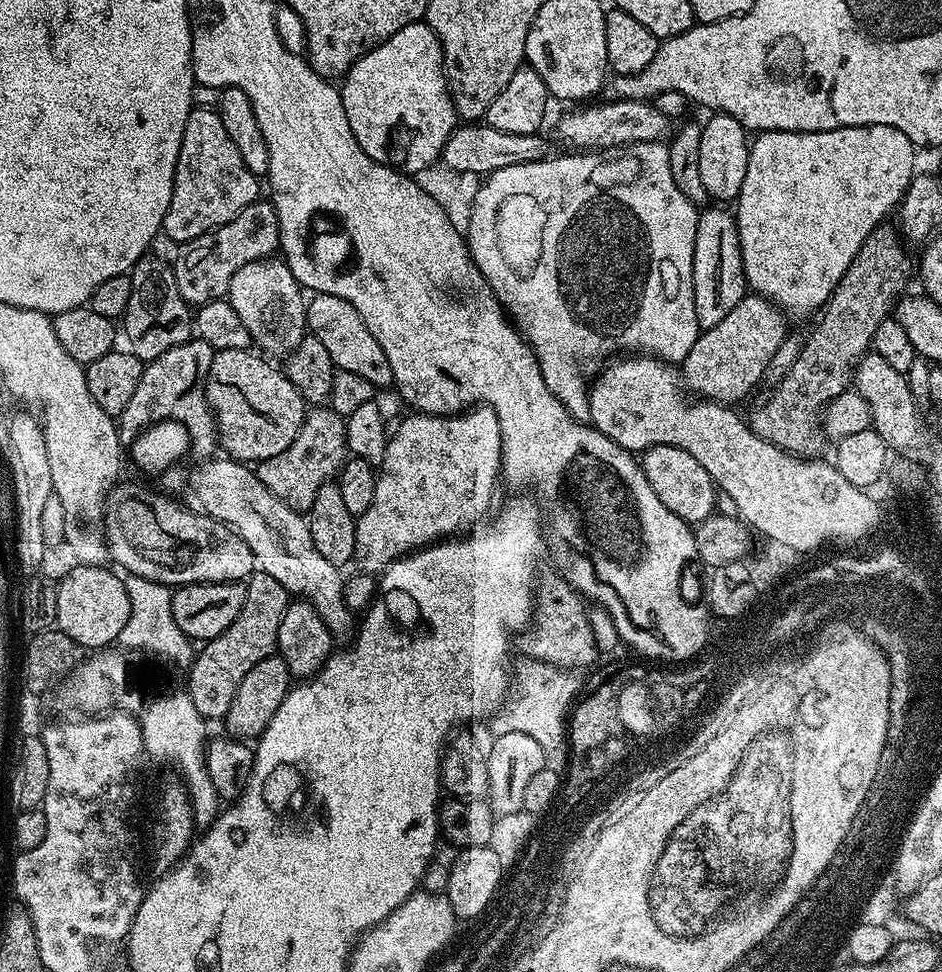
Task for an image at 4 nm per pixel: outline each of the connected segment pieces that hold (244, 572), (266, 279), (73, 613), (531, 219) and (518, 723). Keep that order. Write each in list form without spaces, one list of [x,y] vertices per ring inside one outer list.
[[[123,484],[113,487],[104,518],[108,554],[111,563],[117,564],[117,569],[125,568],[124,572],[129,576],[146,578],[169,586],[244,582],[257,571],[256,559],[250,546],[246,546],[239,534],[222,522],[195,507],[183,508],[178,501],[171,500],[168,496],[151,496],[146,489],[139,488],[136,484]]]
[[[283,259],[255,260],[242,266],[242,270],[238,270],[234,278],[230,278],[226,299],[238,318],[248,327],[252,344],[265,357],[286,358],[303,342],[308,327],[306,292],[296,281],[294,274],[290,274]]]
[[[81,564],[56,584],[57,618],[55,627],[66,633],[84,650],[104,650],[120,639],[130,618],[130,597],[124,580],[115,571],[99,564]]]
[[[667,143],[630,144],[619,151],[588,150],[583,154],[574,155],[578,156],[556,154],[546,160],[515,164],[487,173],[477,191],[477,197],[474,198],[466,239],[468,253],[472,255],[472,261],[478,266],[488,287],[495,292],[496,299],[522,329],[524,339],[532,345],[536,361],[540,363],[540,373],[550,394],[554,394],[554,398],[558,398],[558,402],[564,404],[568,413],[576,420],[588,422],[590,421],[588,409],[590,378],[595,377],[601,371],[602,365],[609,357],[613,354],[624,354],[629,350],[635,350],[640,354],[651,354],[676,366],[684,361],[686,354],[690,354],[690,346],[694,346],[694,342],[700,337],[702,329],[698,326],[698,318],[694,314],[694,286],[692,285],[698,208],[674,184],[674,174],[670,172],[670,154]]]
[[[521,659],[512,674],[513,683],[522,688],[518,689],[514,700],[509,699],[499,711],[495,713],[492,724],[492,734],[520,733],[528,734],[534,742],[542,746],[545,755],[563,751],[567,741],[568,715],[573,705],[574,694],[578,690],[575,676],[567,669],[560,669],[547,662],[536,659]]]

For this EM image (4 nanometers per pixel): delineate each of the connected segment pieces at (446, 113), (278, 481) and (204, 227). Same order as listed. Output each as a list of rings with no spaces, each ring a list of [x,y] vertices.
[[[427,22],[408,24],[405,28],[392,35],[389,40],[383,40],[383,42],[369,50],[366,55],[357,58],[350,66],[350,70],[344,73],[339,89],[342,106],[346,110],[346,122],[350,122],[350,130],[354,134],[354,138],[358,138],[358,146],[362,146],[365,154],[370,158],[374,158],[380,164],[386,164],[389,168],[397,169],[405,174],[415,174],[420,170],[426,170],[427,167],[435,165],[444,153],[444,146],[450,138],[450,134],[458,127],[454,97],[444,75],[444,52],[440,48],[440,39],[437,38],[434,30]]]
[[[312,406],[305,411],[304,421],[290,446],[274,458],[266,458],[255,465],[258,479],[271,490],[275,496],[282,498],[286,506],[295,512],[304,514],[314,502],[318,490],[329,483],[344,467],[349,455],[346,438],[345,417],[339,416],[331,406]]]
[[[193,107],[186,118],[186,130],[182,134],[182,146],[176,163],[172,183],[172,201],[166,210],[163,235],[176,240],[177,245],[190,242],[202,234],[214,231],[230,222],[246,206],[257,203],[262,184],[242,162],[238,146],[226,134],[222,118],[215,107]]]

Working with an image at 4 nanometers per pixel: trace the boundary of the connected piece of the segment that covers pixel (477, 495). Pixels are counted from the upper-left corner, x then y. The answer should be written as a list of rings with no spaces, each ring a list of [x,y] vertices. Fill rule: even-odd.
[[[473,406],[463,414],[453,414],[450,416],[429,416],[427,414],[408,414],[412,416],[408,416],[404,421],[401,422],[400,425],[396,428],[396,433],[394,431],[387,437],[388,445],[385,448],[385,458],[383,462],[378,467],[378,471],[376,474],[376,485],[374,486],[374,502],[370,502],[370,510],[366,510],[366,514],[362,514],[361,516],[355,517],[356,521],[356,537],[354,538],[354,546],[356,547],[356,554],[354,557],[355,563],[359,565],[361,569],[365,572],[371,572],[373,574],[383,573],[385,568],[388,568],[390,565],[394,563],[395,560],[401,560],[402,557],[408,555],[410,552],[416,551],[418,548],[426,548],[430,544],[435,544],[445,538],[455,537],[457,534],[464,534],[469,531],[477,522],[483,521],[485,517],[489,515],[488,507],[492,504],[492,495],[496,492],[496,476],[498,480],[498,473],[500,472],[500,451],[502,450],[502,438],[500,437],[500,427],[498,426],[498,418],[494,414],[494,410],[487,406]]]

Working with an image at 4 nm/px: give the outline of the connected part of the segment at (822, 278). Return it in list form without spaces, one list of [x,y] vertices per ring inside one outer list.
[[[871,124],[865,128],[839,128],[838,130],[826,130],[825,132],[762,132],[751,141],[748,150],[748,165],[746,166],[746,178],[742,182],[742,190],[734,201],[734,215],[736,229],[740,239],[742,250],[742,266],[744,267],[744,279],[747,287],[755,295],[765,298],[783,310],[789,317],[808,316],[812,311],[823,309],[827,304],[836,284],[846,274],[854,254],[866,242],[866,238],[885,219],[888,211],[895,209],[904,199],[904,191],[910,186],[913,176],[917,175],[916,145],[902,134],[902,130],[894,130],[890,126],[878,126]]]

